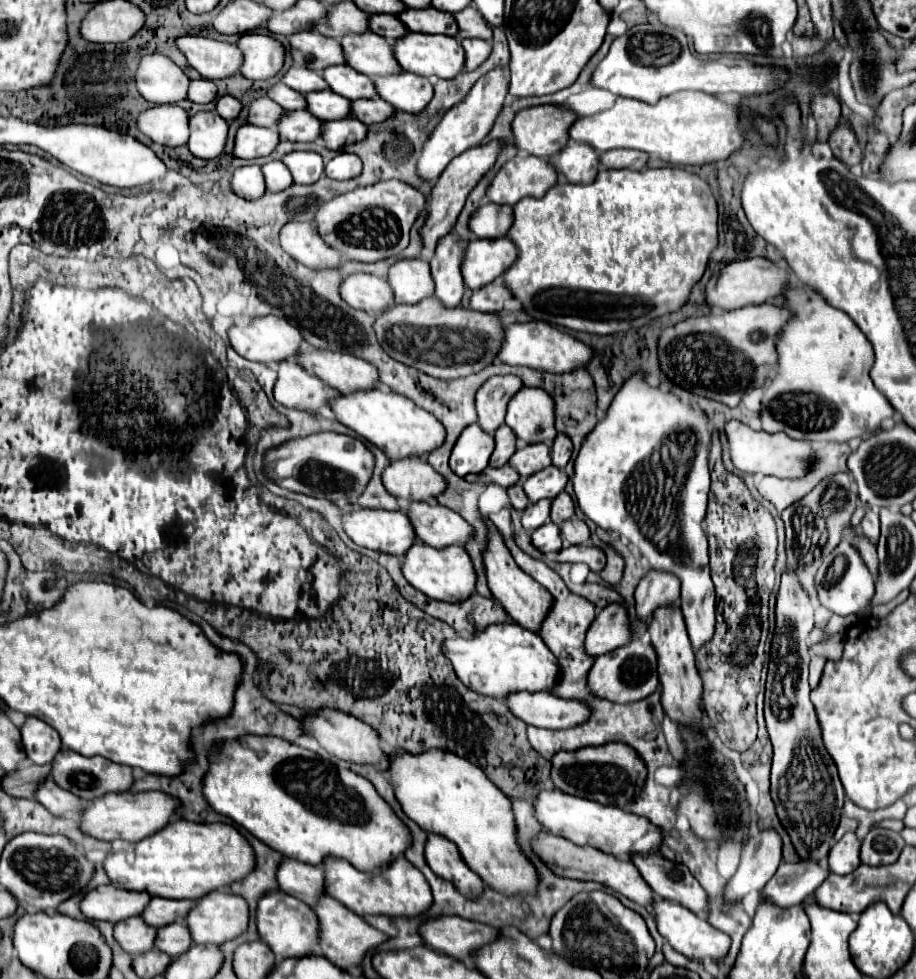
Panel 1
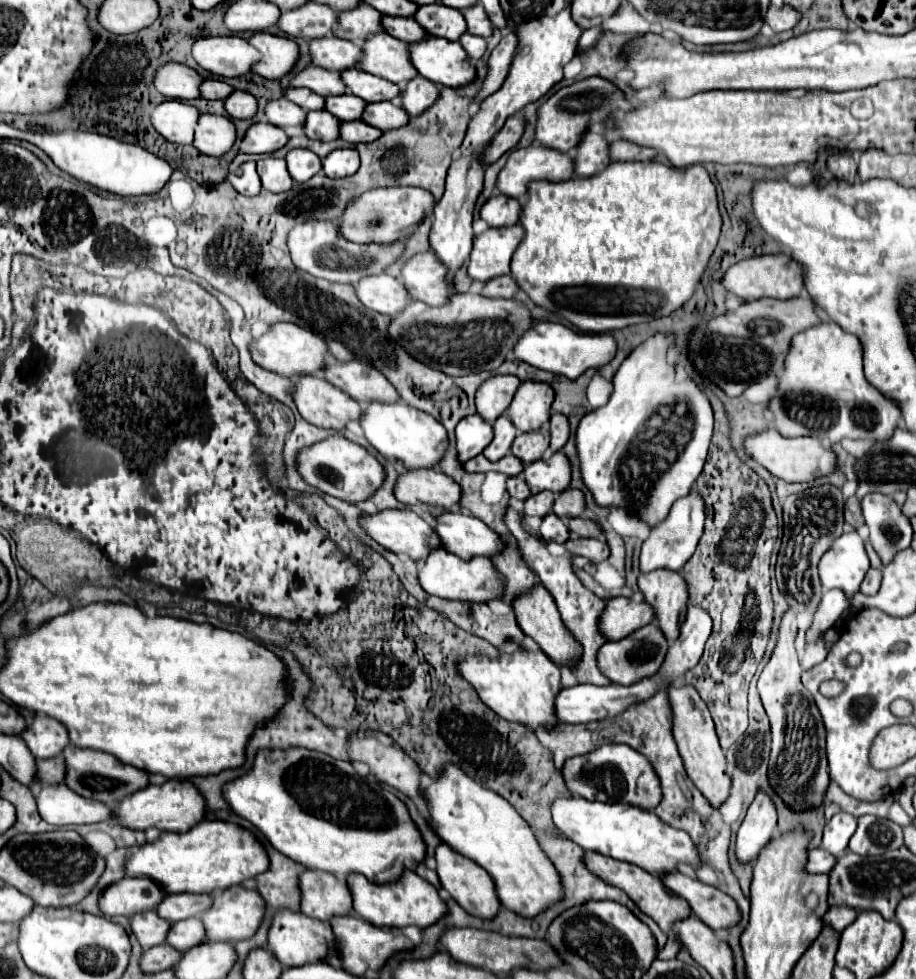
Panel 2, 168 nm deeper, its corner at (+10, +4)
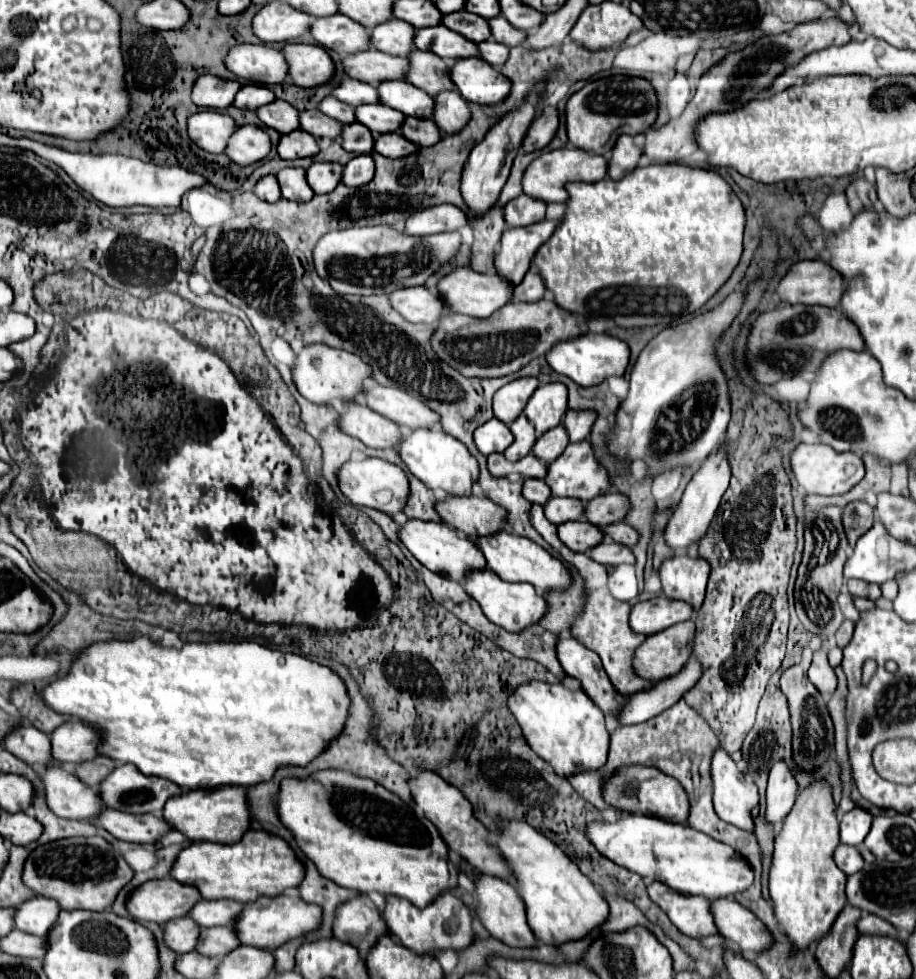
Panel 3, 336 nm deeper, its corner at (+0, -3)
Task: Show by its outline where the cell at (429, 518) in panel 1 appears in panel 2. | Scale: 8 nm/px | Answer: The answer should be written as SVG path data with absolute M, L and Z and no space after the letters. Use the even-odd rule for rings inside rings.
M444 512L436 526L436 534L442 540L442 548L462 560L472 560L476 556L492 558L502 554L506 548L494 530L478 518L462 512Z

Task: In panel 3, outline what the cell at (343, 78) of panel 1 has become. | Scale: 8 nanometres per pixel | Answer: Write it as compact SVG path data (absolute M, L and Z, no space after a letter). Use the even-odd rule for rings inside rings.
M382 81L378 85L378 97L380 97L380 103L384 103L404 115L412 115L418 119L432 117L434 99L426 91L414 87L406 81Z

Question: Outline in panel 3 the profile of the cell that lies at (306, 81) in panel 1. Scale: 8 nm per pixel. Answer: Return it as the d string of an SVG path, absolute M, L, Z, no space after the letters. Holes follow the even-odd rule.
M344 77L338 83L338 87L332 91L332 97L352 107L364 105L364 103L378 103L378 91L374 85L368 85L368 83L350 79L350 77Z

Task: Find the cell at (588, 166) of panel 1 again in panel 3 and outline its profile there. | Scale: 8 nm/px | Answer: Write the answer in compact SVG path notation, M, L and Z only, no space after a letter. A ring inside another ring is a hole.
M620 135L616 145L612 147L610 161L608 161L608 177L622 179L628 171L632 171L642 157L642 151L632 143L630 135Z

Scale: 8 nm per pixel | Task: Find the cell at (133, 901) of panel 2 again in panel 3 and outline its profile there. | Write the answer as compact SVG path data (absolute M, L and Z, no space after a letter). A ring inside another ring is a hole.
M170 877L146 881L128 897L128 913L136 921L164 925L170 919L184 917L200 899L194 887L182 885Z

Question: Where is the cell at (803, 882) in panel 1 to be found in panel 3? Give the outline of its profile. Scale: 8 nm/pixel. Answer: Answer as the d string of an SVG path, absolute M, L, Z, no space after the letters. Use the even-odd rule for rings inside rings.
M838 845L834 851L834 863L838 865L840 871L846 875L852 875L864 867L864 859L856 847L850 845Z

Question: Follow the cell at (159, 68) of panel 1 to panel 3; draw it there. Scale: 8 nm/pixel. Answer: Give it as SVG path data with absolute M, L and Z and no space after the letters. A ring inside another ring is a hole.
M202 75L196 79L192 87L192 101L200 107L226 109L232 105L232 99L240 87L242 85L238 81L220 79L214 75Z

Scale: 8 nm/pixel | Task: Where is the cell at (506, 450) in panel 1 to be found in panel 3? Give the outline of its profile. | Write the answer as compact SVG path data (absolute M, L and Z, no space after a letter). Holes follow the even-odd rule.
M520 415L512 425L510 431L514 435L514 443L504 451L504 457L508 461L520 461L522 457L526 457L536 441L534 435L534 427L530 425L530 421L526 419L526 415Z

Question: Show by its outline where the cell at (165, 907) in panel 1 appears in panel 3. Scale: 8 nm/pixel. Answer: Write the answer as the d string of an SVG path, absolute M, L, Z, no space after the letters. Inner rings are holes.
M216 899L216 901L198 901L188 917L194 919L200 927L216 927L216 925L234 925L236 917L242 911L242 903L234 899Z

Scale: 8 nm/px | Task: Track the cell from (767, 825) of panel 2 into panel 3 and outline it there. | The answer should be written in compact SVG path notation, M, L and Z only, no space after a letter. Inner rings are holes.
M776 763L768 777L766 789L766 823L778 827L790 813L796 799L796 779L784 763Z

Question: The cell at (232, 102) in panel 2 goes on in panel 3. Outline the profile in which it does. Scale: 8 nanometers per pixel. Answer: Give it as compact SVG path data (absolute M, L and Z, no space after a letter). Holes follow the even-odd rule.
M286 101L268 103L264 107L258 107L254 113L266 127L276 129L278 133L290 133L298 129L298 111Z

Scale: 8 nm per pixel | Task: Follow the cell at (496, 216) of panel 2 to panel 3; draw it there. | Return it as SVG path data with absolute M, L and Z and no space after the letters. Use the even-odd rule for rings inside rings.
M520 195L518 199L512 199L504 207L504 219L508 227L524 227L524 225L534 225L544 219L546 213L546 203L530 199L526 195Z

